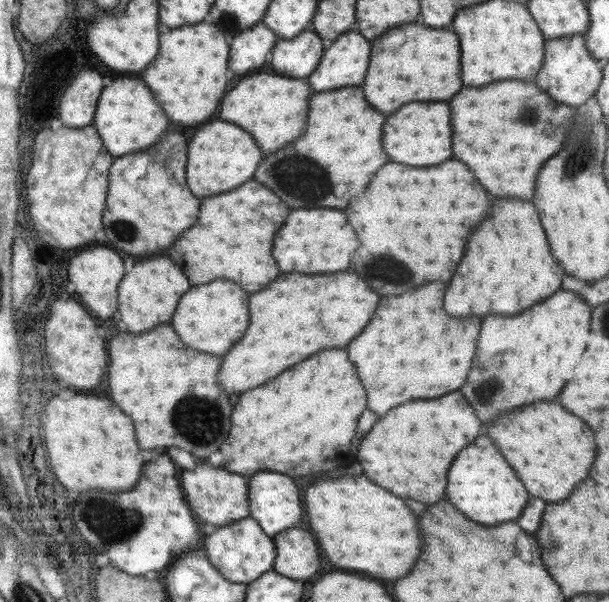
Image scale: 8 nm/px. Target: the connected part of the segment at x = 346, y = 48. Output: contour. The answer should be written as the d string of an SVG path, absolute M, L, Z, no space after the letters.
M356 29L347 30L327 44L319 66L307 79L318 92L360 85L368 69L370 53L370 41L356 33Z

